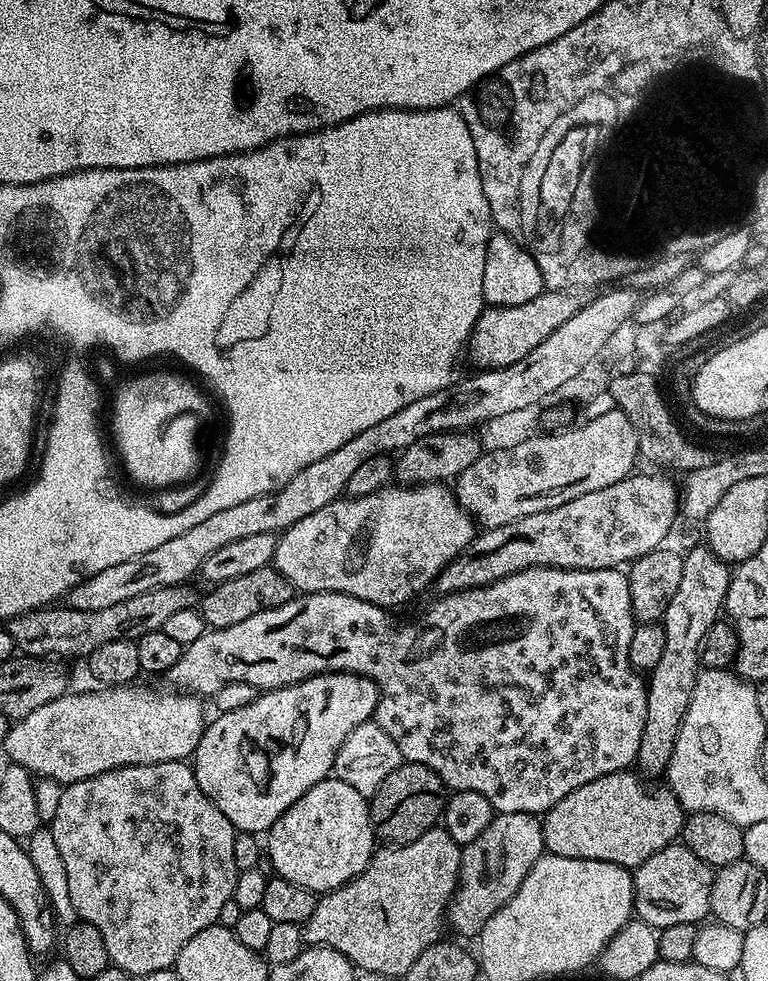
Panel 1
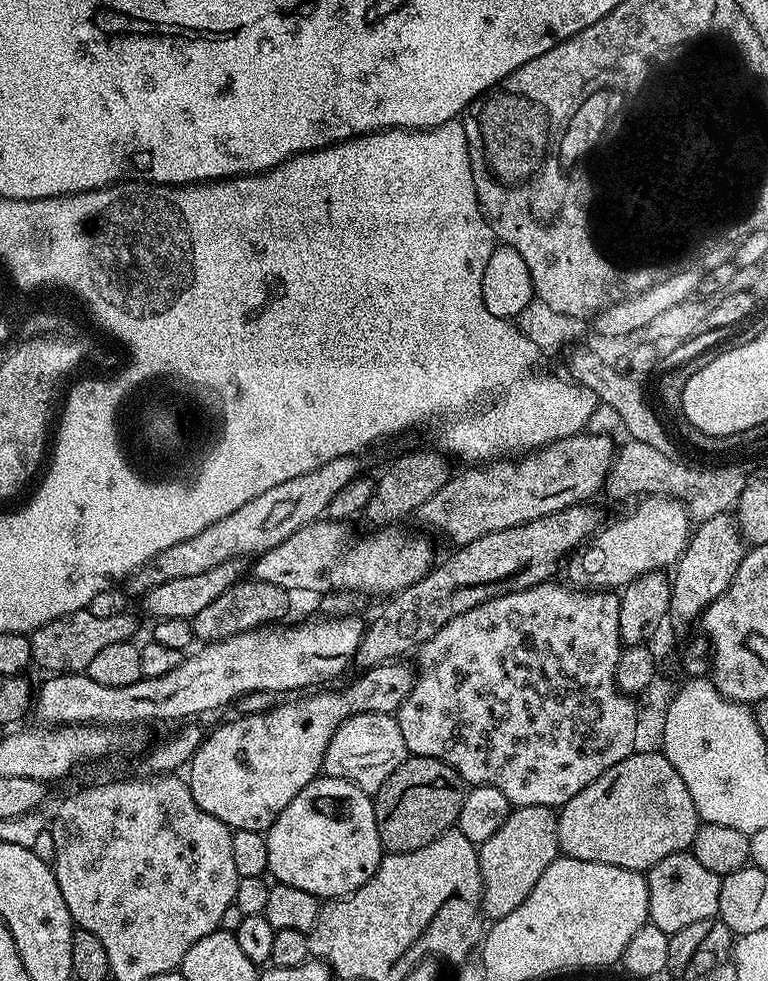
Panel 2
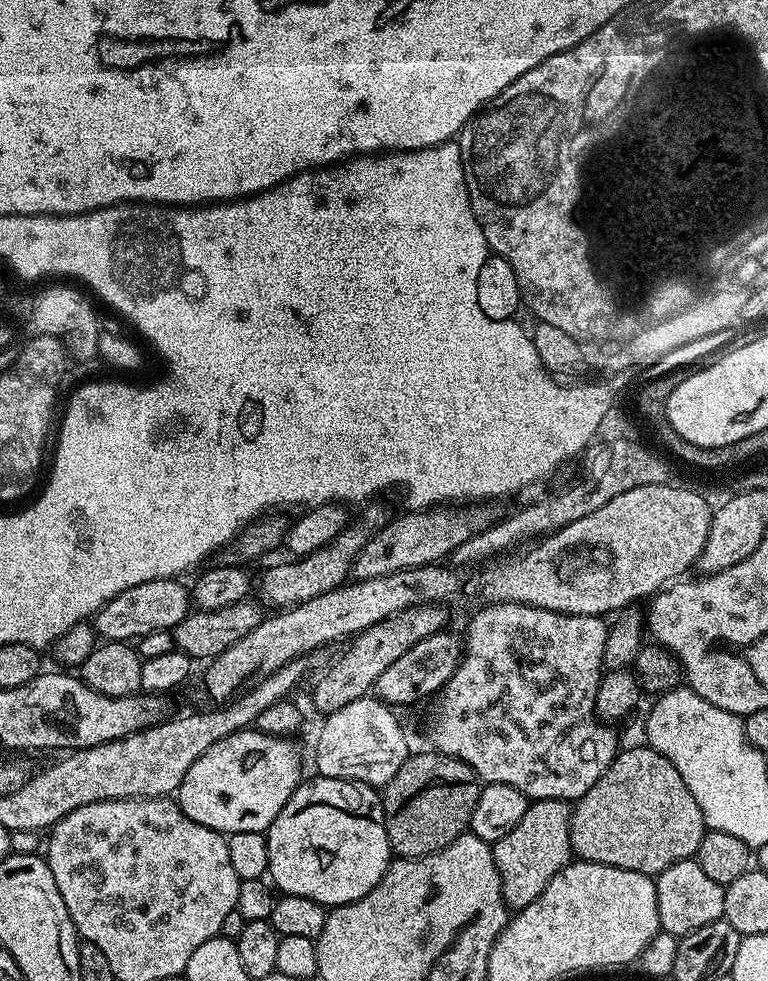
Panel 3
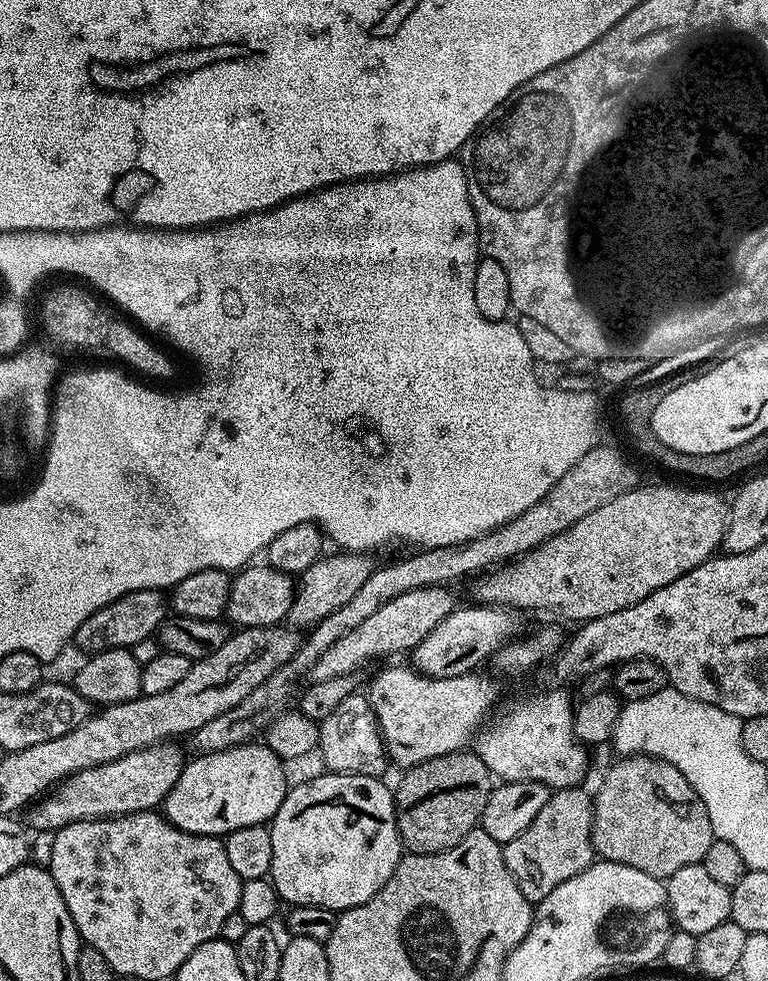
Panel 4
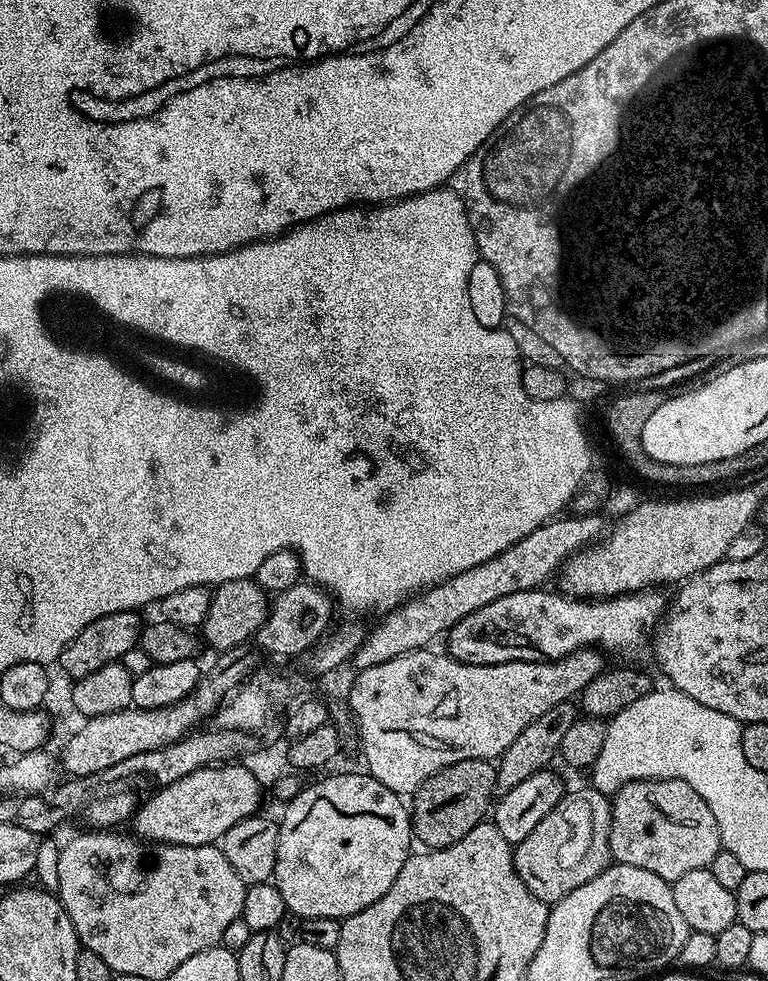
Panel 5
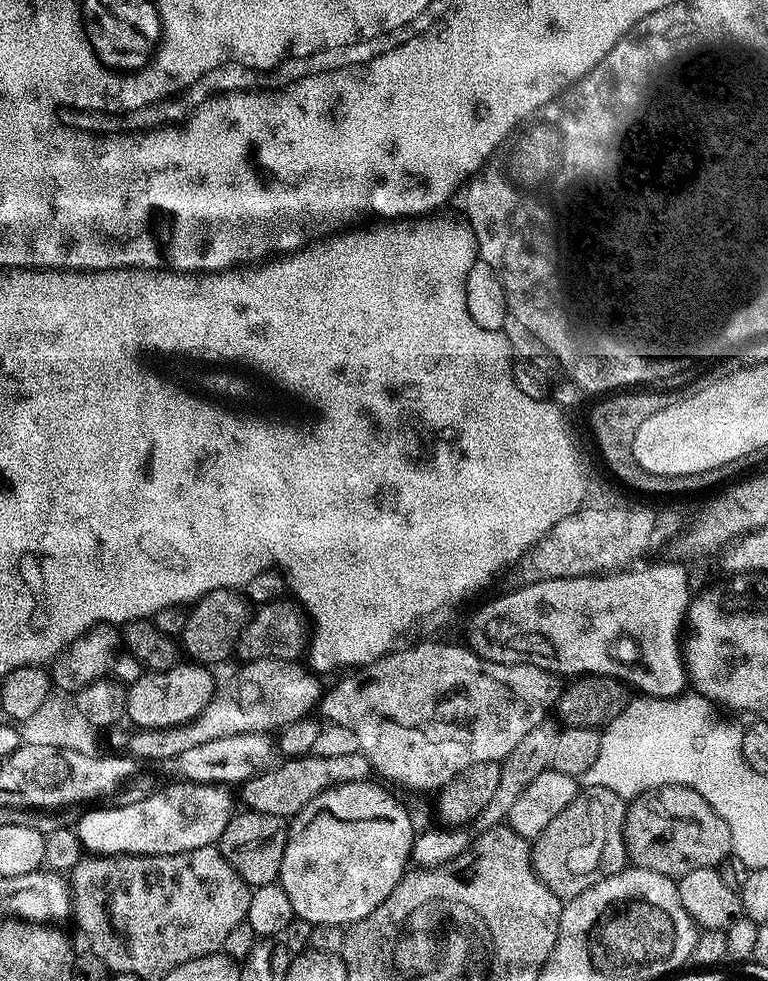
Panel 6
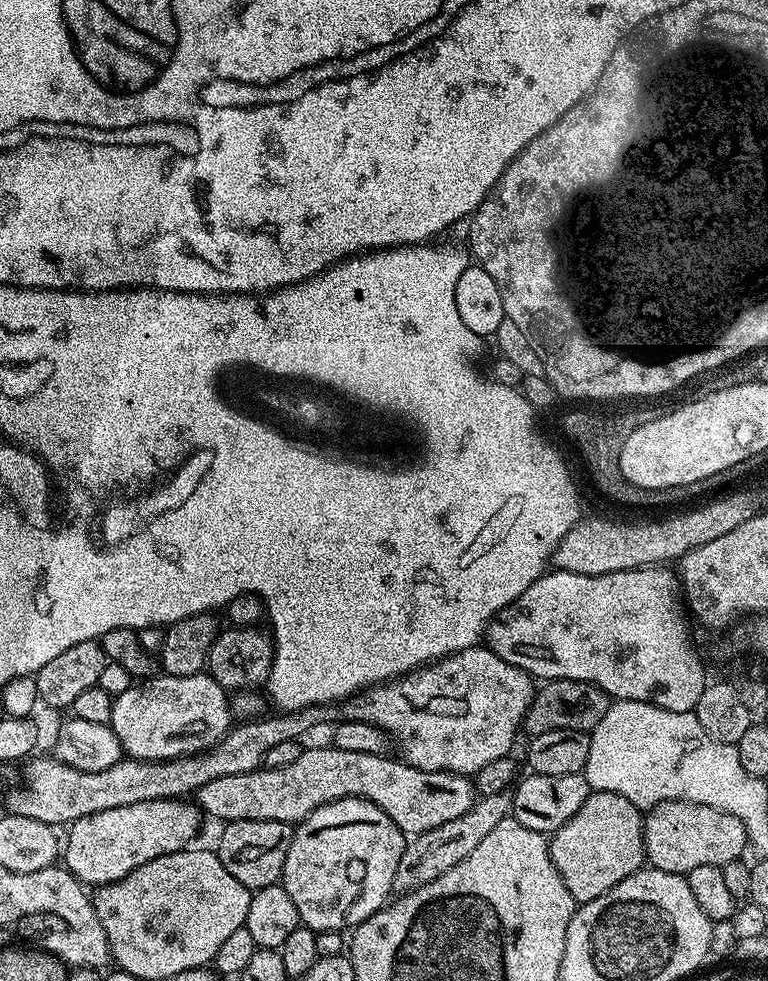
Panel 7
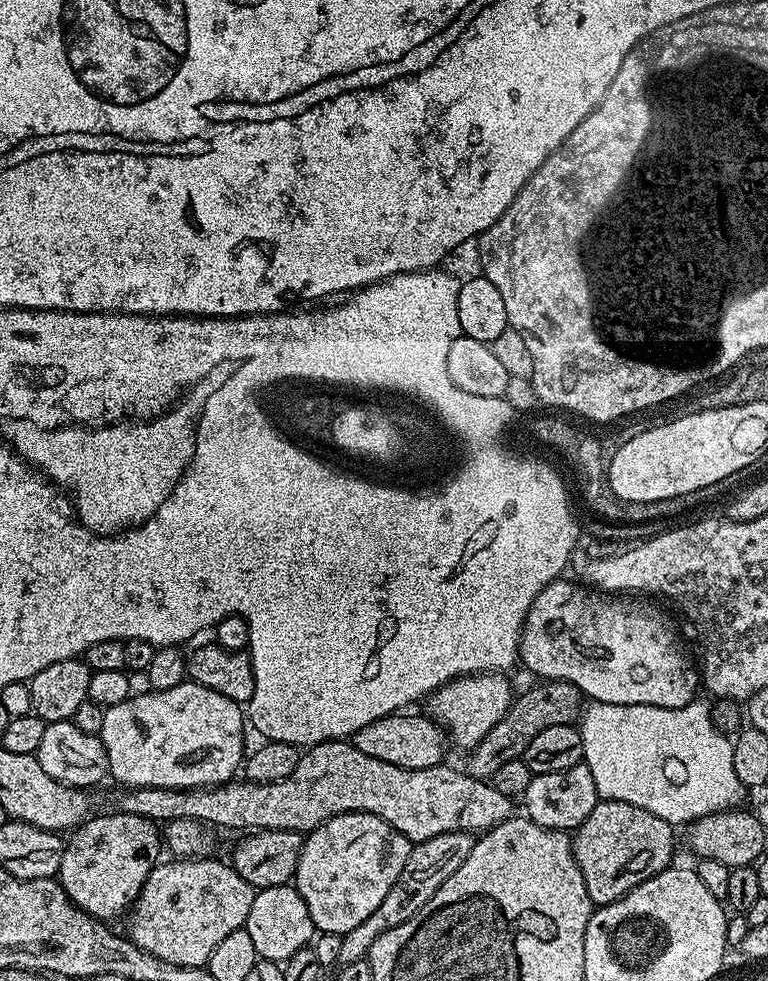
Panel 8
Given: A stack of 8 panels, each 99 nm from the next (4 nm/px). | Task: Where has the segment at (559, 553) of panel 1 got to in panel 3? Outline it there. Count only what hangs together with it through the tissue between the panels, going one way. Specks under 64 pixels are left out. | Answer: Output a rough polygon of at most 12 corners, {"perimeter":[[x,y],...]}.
{"perimeter":[[415,604],[351,637],[315,681],[320,714],[369,695],[386,666],[445,631]]}

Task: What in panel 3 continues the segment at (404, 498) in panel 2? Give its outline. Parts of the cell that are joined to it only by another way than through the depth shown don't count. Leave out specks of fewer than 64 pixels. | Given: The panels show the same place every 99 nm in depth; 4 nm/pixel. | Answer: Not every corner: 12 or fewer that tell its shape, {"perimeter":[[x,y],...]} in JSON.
{"perimeter":[[369,503],[360,524],[322,550],[258,576],[258,596],[283,610],[339,588],[356,555],[390,519]]}

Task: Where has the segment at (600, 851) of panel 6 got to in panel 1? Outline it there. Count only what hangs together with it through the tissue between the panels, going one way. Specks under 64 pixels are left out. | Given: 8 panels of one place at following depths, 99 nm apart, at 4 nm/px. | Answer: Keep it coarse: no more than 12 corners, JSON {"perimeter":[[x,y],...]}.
{"perimeter":[[531,812],[460,849],[447,927],[479,937],[545,852]]}

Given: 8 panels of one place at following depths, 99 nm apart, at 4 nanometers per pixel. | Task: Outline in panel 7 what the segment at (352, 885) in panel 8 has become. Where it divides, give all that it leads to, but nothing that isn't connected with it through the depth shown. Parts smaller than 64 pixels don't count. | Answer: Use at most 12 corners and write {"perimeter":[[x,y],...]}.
{"perimeter":[[351,796],[295,825],[282,877],[315,933],[393,895],[406,833]]}

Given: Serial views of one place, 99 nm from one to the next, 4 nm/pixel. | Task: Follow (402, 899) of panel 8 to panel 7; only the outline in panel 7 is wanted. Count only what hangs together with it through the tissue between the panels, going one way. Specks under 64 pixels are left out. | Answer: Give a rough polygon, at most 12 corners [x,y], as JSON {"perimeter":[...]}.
{"perimeter":[[509,793],[413,837],[393,889],[413,892],[453,869],[509,817]]}

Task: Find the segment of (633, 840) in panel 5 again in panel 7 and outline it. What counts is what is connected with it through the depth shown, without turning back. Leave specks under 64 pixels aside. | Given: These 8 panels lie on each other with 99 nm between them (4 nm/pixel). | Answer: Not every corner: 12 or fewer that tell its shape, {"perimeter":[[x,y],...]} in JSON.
{"perimeter":[[662,800],[644,816],[658,870],[741,859],[746,826],[714,806]]}

